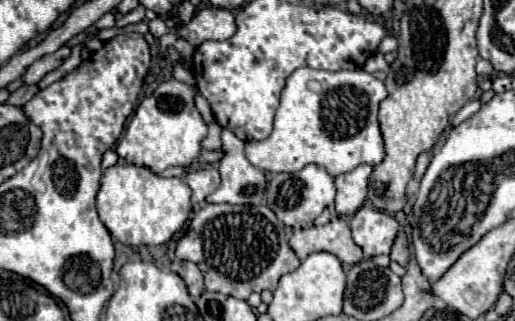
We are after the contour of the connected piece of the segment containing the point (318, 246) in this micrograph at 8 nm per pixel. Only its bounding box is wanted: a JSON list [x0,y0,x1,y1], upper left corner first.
[289,217,363,265]

